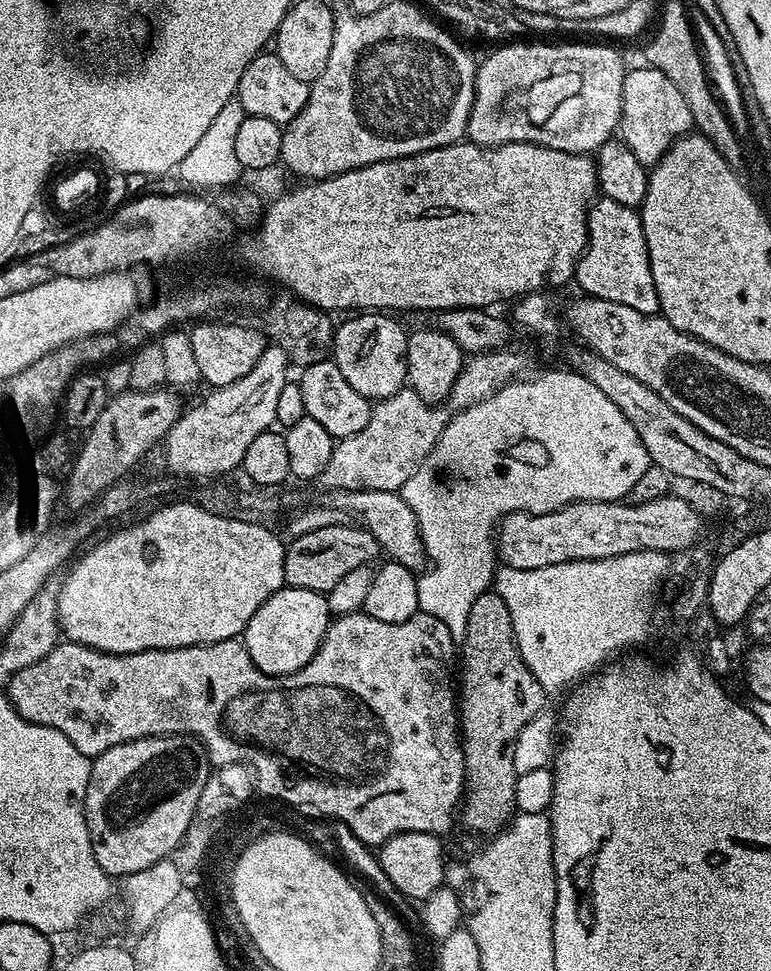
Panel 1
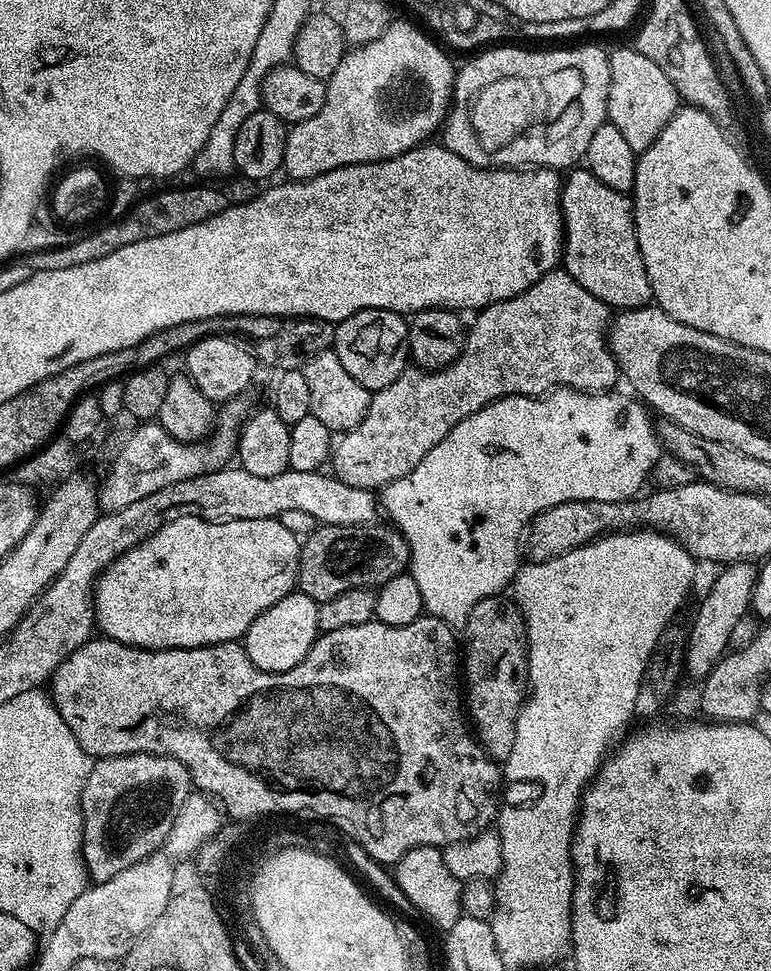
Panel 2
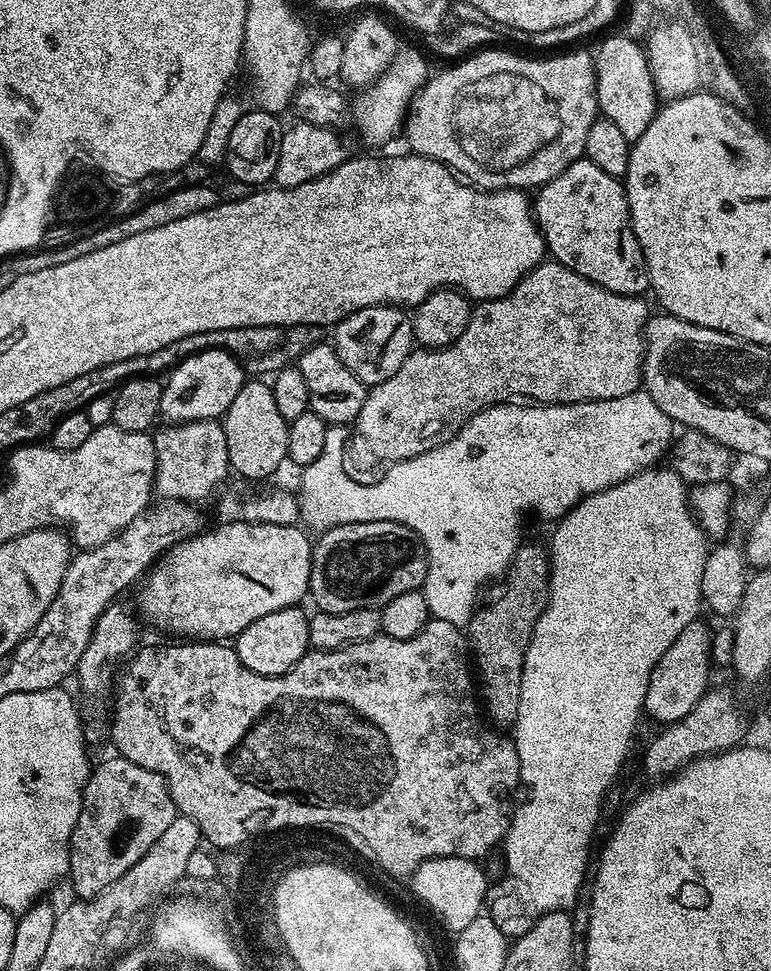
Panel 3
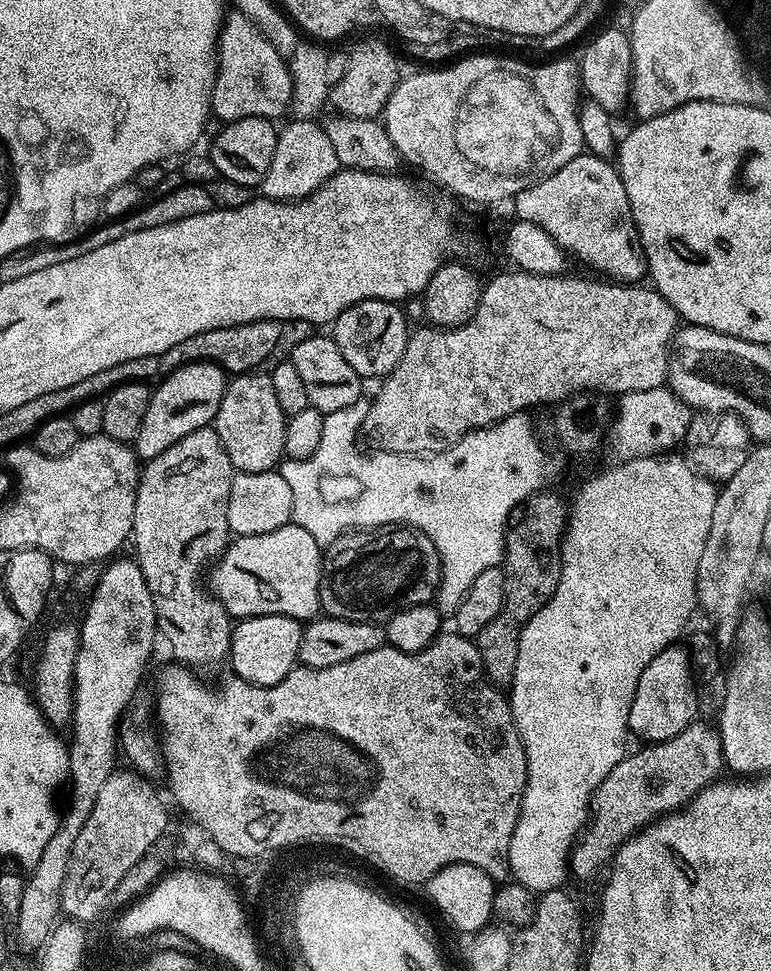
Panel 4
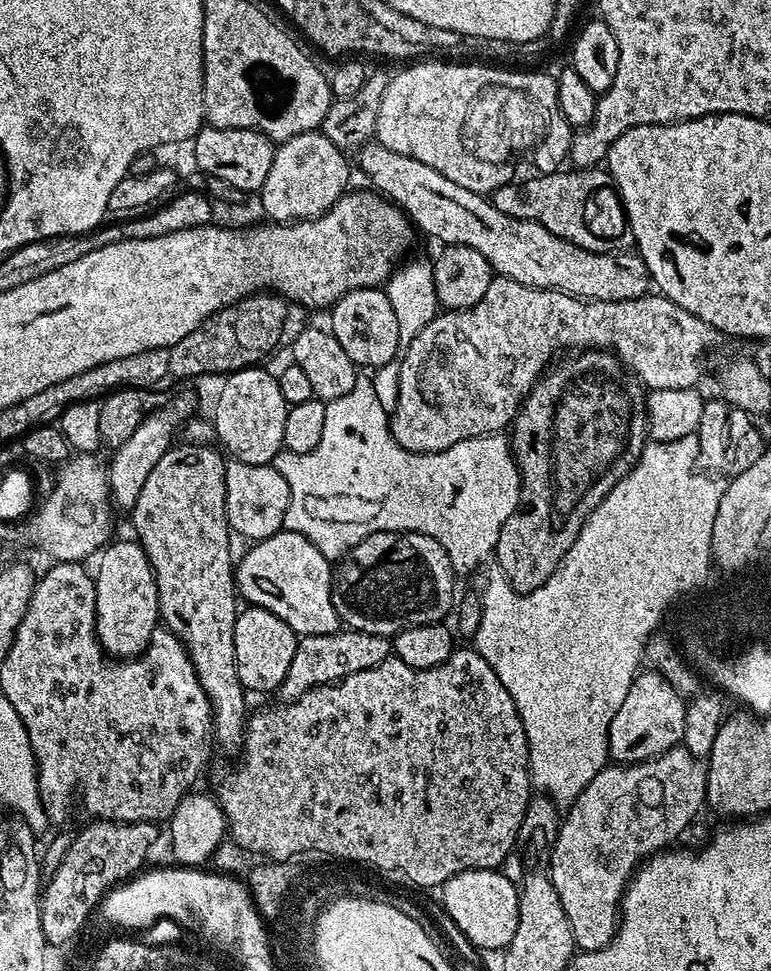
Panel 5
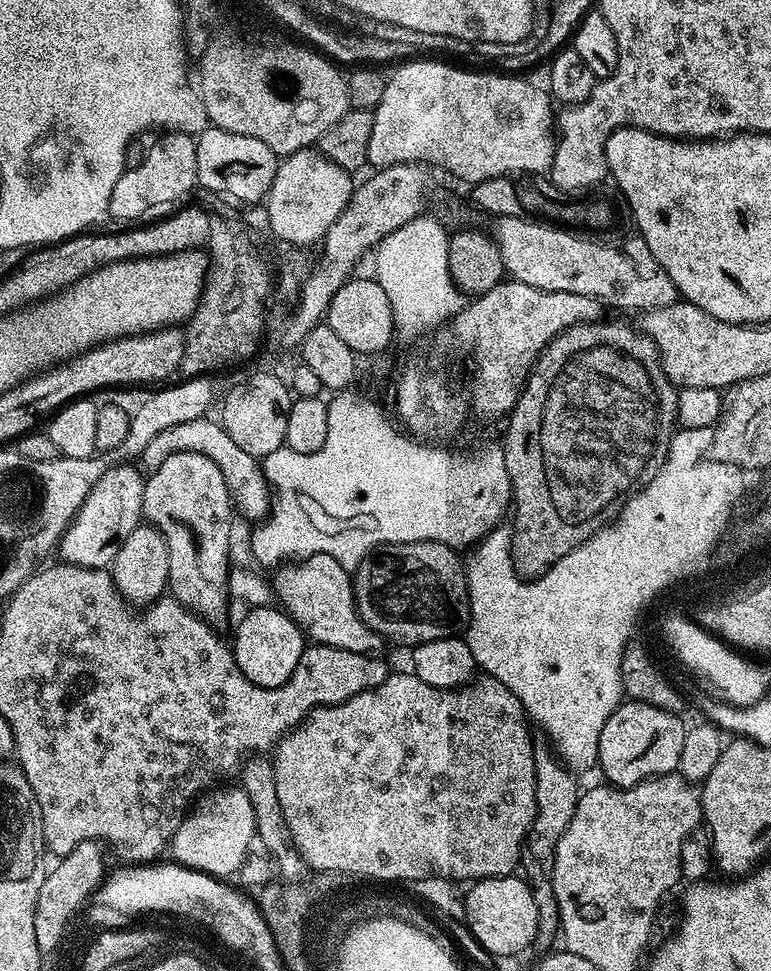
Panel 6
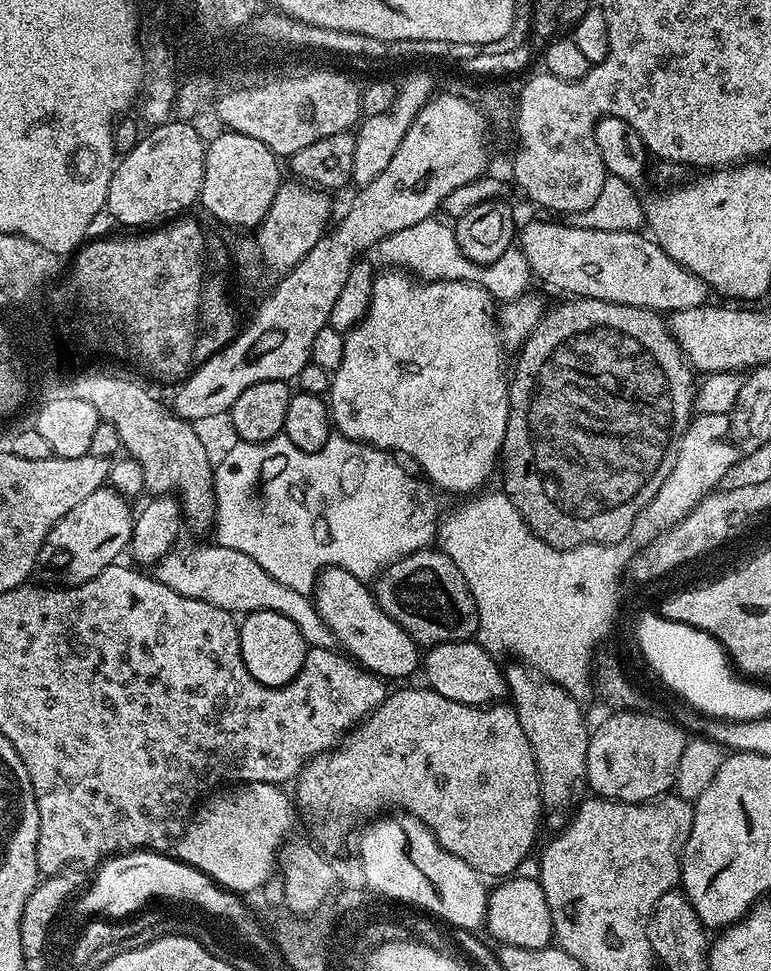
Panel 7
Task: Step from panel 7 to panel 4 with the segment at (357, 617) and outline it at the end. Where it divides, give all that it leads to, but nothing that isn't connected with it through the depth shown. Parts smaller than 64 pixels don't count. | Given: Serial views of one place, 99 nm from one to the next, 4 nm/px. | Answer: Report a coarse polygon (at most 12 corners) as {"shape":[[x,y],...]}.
{"shape":[[302,526],[236,536],[210,588],[233,618],[322,612]]}

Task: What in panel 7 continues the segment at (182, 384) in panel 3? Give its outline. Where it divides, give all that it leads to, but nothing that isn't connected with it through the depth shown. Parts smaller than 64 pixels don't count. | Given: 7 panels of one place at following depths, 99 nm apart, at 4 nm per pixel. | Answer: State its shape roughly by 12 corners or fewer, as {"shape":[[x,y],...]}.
{"shape":[[94,490],[46,534],[39,563],[85,584],[132,543],[134,508]]}

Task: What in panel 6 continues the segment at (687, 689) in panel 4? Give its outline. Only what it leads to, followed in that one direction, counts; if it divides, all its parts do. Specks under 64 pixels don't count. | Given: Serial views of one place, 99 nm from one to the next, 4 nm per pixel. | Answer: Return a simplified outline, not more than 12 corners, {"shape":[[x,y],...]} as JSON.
{"shape":[[625,699],[598,738],[613,788],[679,769],[675,712]]}

